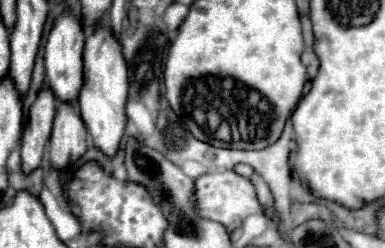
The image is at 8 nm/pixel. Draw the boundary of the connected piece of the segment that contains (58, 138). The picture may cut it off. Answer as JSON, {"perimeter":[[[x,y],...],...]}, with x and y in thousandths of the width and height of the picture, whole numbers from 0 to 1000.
{"perimeter":[[[153,411],[132,532],[132,661],[174,677],[226,605],[226,516],[195,419]]]}

